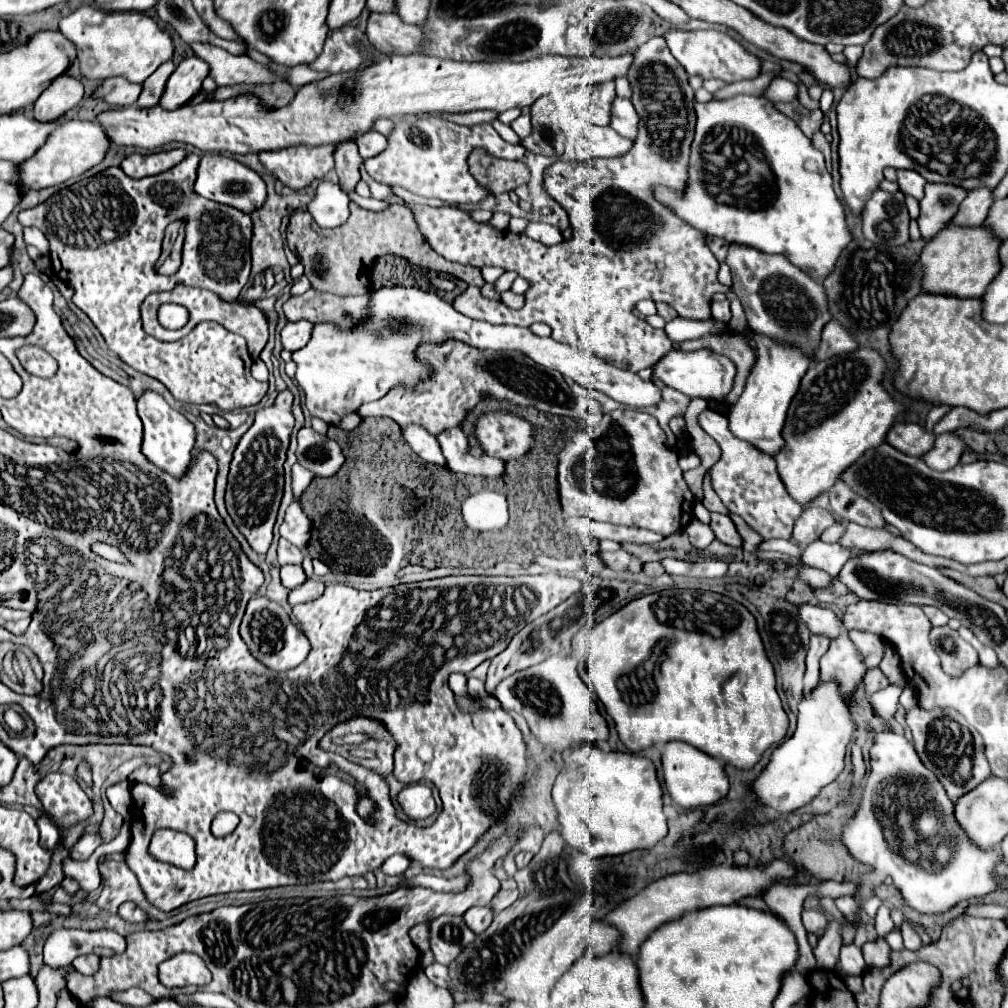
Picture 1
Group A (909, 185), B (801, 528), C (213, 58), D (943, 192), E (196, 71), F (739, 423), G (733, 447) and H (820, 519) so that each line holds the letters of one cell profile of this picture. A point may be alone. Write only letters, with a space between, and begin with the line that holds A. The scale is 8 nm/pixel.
A
B H
C
D
E
F
G

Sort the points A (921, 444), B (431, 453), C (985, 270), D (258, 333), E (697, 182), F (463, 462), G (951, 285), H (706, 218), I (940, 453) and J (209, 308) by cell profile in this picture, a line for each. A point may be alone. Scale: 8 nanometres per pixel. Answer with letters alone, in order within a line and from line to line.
A
B
C G
D J
E H
F
I

